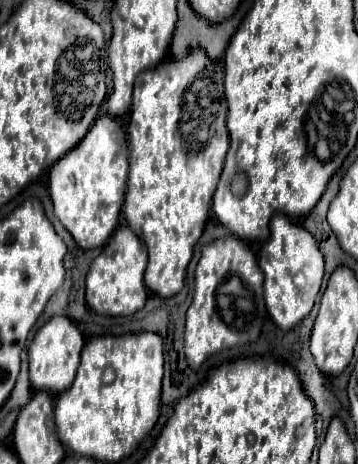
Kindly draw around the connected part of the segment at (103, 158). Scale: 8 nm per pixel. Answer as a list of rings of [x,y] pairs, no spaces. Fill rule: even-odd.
[[[111,116],[97,118],[87,136],[51,168],[49,192],[55,206],[55,216],[83,250],[103,246],[107,244],[107,238],[111,238],[125,198],[127,170],[129,162],[125,130]]]

